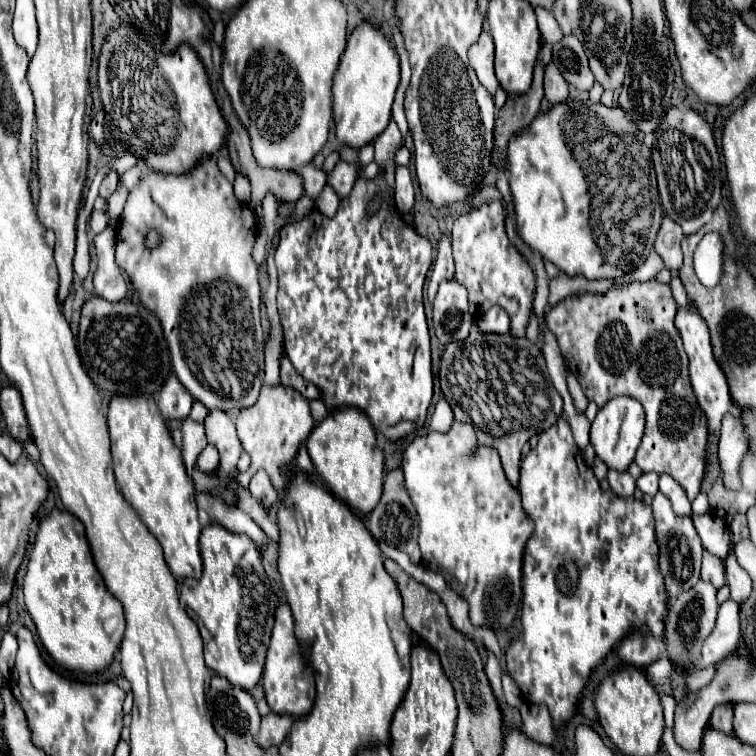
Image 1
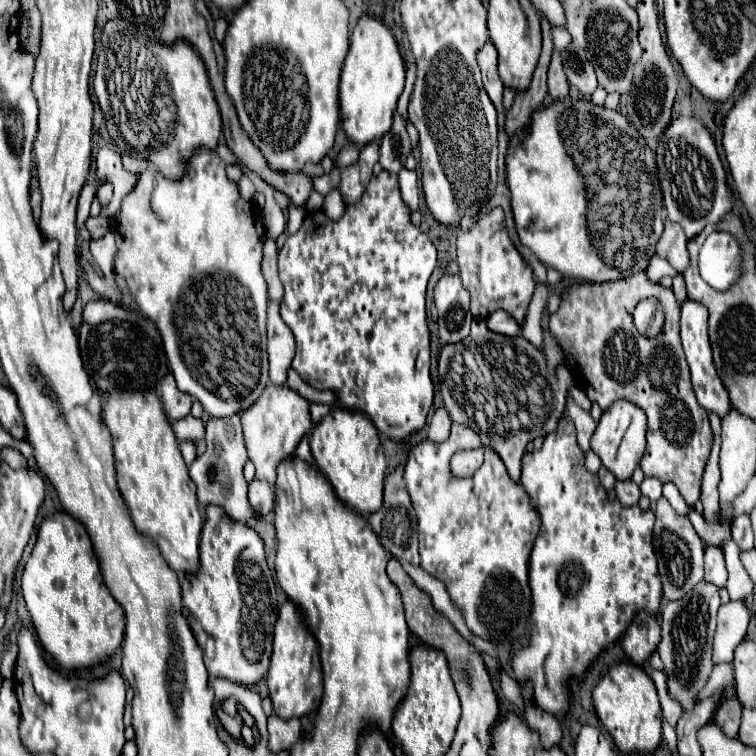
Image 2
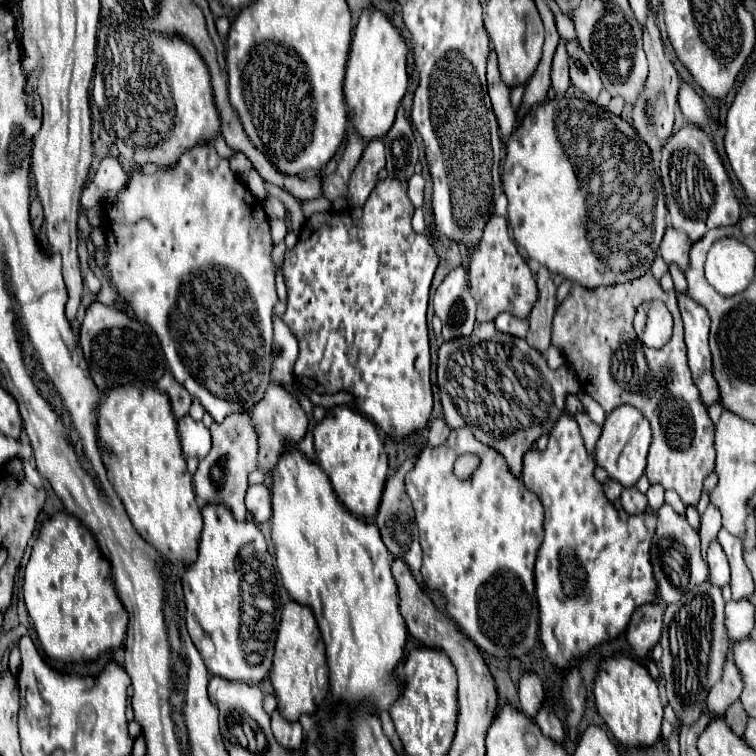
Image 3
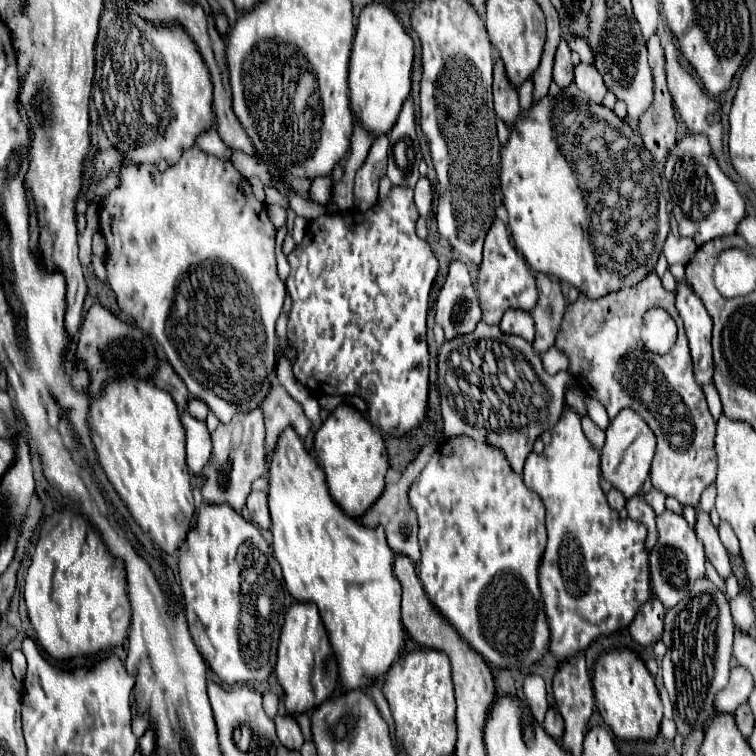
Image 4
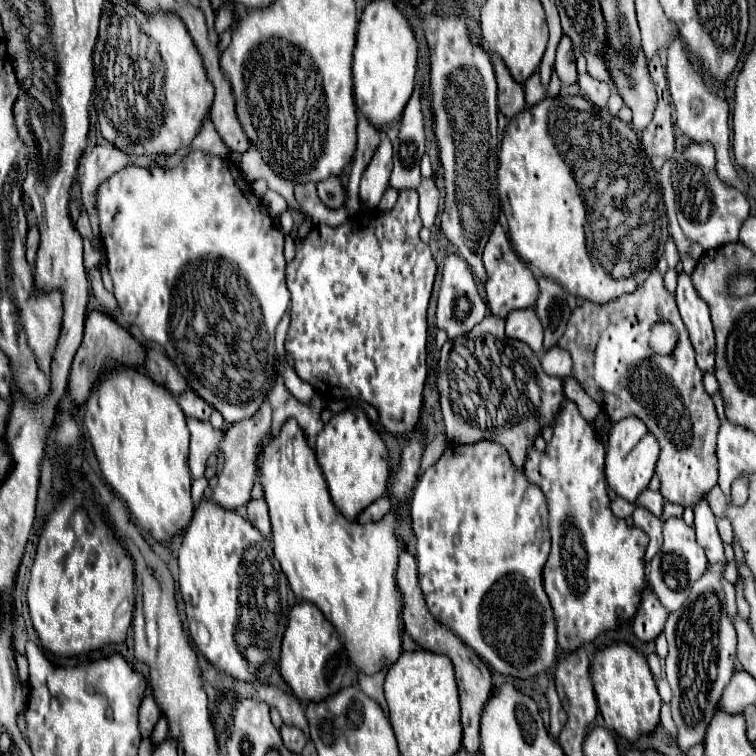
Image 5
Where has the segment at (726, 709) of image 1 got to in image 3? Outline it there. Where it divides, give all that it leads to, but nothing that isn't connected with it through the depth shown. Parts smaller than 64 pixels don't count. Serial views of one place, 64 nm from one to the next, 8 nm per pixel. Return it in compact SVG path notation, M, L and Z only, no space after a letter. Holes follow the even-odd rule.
M734 702L734 704L726 710L724 718L726 718L726 722L730 724L730 728L732 728L738 736L744 734L744 728L746 728L746 724L748 724L748 714L744 712L744 706L742 706L740 702Z

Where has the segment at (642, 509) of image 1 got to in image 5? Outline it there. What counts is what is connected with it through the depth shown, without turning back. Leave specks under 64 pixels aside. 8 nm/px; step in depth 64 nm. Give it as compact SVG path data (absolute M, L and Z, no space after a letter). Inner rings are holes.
M566 400L556 414L554 420L554 436L548 442L544 452L528 450L524 474L526 478L540 486L548 498L550 508L550 534L552 534L552 552L544 568L544 588L550 598L556 630L558 630L558 646L564 652L576 650L580 644L594 640L600 632L616 628L624 618L632 618L640 604L640 592L646 586L644 578L644 552L648 538L638 528L630 528L624 520L618 520L612 514L606 476L606 446L598 440L590 422L586 422L572 400Z

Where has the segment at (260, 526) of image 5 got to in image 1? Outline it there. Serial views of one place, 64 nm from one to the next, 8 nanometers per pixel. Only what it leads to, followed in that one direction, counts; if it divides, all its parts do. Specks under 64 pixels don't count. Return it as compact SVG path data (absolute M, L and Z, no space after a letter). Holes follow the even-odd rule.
M262 470L250 480L248 490L250 490L252 498L258 500L264 508L268 508L268 504L276 504L276 502L278 502L278 492L276 492L276 488L270 484L268 476L266 476Z

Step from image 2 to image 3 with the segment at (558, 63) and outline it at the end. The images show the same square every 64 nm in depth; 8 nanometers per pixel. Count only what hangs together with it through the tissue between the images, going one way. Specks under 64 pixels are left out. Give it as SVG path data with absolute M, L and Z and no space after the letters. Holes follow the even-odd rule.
M560 42L554 54L554 62L552 62L552 88L556 90L558 96L562 96L570 86L570 76L568 76L568 52L566 52L566 44Z

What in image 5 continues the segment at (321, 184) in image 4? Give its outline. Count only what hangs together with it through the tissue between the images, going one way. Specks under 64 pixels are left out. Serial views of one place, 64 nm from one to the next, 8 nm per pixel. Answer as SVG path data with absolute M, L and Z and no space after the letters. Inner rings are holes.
M330 178L318 184L318 196L328 208L344 208L346 196L344 196L344 186L338 178Z

